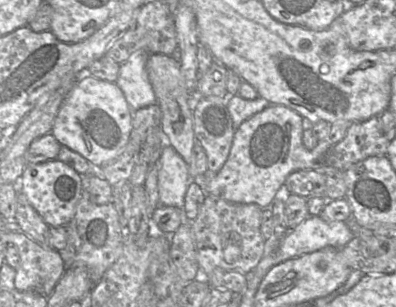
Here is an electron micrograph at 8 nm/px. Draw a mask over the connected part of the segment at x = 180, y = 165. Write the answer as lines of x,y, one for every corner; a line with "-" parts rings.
172,146
163,147
159,158
159,206
183,209
191,180
189,165
184,159

